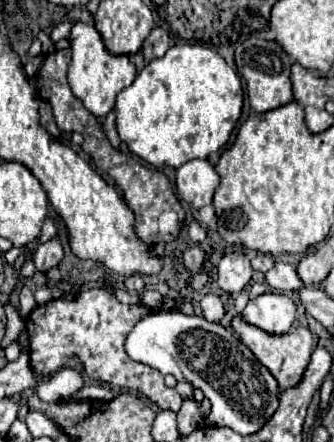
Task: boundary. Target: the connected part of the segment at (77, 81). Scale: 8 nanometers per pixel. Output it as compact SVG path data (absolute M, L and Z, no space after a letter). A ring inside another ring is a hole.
M77 22L71 30L69 42L73 52L69 64L69 86L73 94L85 104L87 110L91 110L97 118L105 118L107 112L115 106L115 96L135 80L137 70L127 56L117 56L107 52L101 34L97 32L95 26Z

